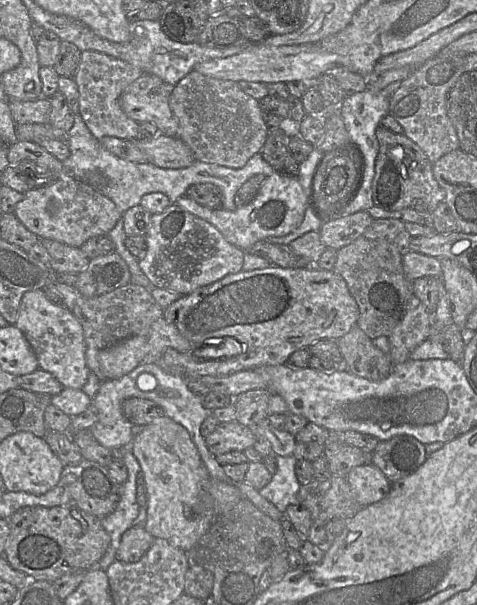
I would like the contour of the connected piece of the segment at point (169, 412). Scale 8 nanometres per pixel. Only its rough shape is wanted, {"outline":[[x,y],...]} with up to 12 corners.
{"outline":[[144,362],[103,381],[90,431],[127,468],[128,398],[155,402],[188,431],[209,479],[228,481],[200,426],[209,412],[185,377]]}

